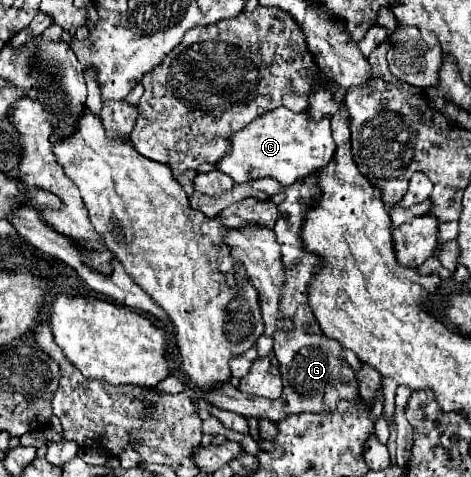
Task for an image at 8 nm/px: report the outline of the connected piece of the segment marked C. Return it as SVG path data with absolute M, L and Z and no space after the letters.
M276 108L250 122L246 128L232 136L232 152L218 160L216 168L236 182L248 182L258 178L274 178L280 184L294 184L298 178L316 174L336 154L336 142L330 130L330 118L320 122L310 120L308 112L292 112L288 108Z

